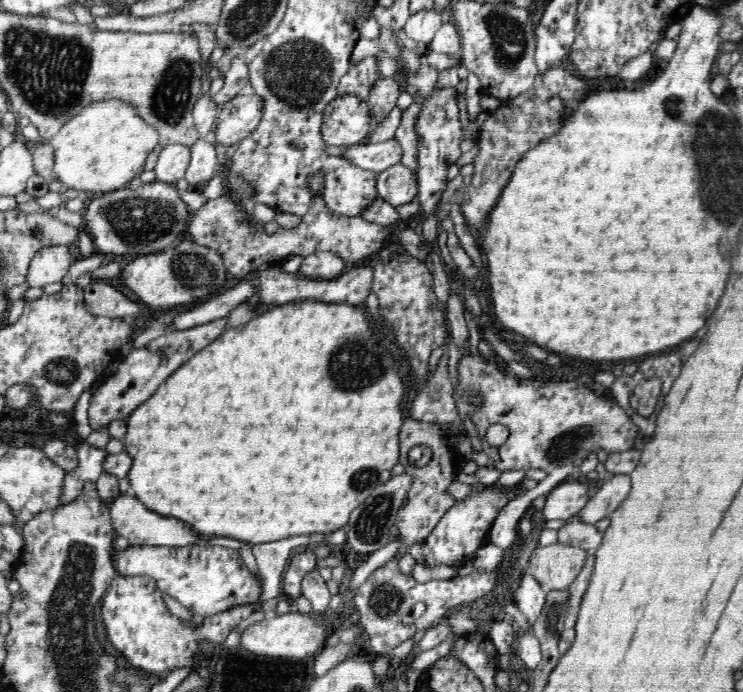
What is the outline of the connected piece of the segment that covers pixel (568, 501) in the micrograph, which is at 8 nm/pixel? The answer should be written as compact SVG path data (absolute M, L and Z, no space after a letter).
M577 480L565 481L550 491L541 505L545 520L569 520L578 515L586 503L589 502L586 484Z

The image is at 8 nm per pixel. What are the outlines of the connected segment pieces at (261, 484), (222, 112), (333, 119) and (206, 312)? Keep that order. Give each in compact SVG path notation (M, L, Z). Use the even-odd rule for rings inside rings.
M308 298L278 305L245 324L226 329L209 346L198 351L196 356L176 369L158 391L138 406L126 420L128 430L122 441L125 444L124 450L134 460L127 474L131 485L130 492L148 510L177 518L194 532L207 538L226 536L252 545L276 542L302 534L327 534L347 525L352 510L364 503L376 486L384 484L390 478L388 472L392 470L392 466L398 464L398 434L404 420L400 410L400 402L404 396L402 376L388 348L380 343L373 330L368 330L374 326L366 322L369 320L367 315L363 306L346 302L318 302Z
M257 94L235 96L220 107L211 139L226 147L240 144L258 128L262 111L261 96Z
M336 96L323 112L321 137L326 146L360 145L369 134L371 110L369 104L352 96Z
M241 282L224 293L211 296L193 309L175 316L170 330L179 331L194 328L218 319L226 318L242 302L253 302L256 286Z

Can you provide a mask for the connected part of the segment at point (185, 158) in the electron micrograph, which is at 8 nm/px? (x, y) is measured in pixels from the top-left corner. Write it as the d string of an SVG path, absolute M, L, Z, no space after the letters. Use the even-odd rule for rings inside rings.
M170 145L163 148L155 164L155 180L175 184L185 176L191 160L191 151L184 145Z

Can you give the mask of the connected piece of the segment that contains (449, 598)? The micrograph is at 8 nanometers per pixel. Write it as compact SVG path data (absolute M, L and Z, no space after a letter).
M401 551L397 552L382 567L377 568L366 581L356 589L354 602L356 610L359 612L359 622L364 627L364 631L370 639L372 651L380 655L390 652L402 642L412 639L416 632L432 629L440 622L445 621L448 612L457 610L463 605L473 604L477 598L482 598L484 594L488 594L496 584L496 574L492 572L480 572L475 570L467 576L453 577L451 579L433 579L428 582L417 582L413 575L402 574L398 568L398 558Z

